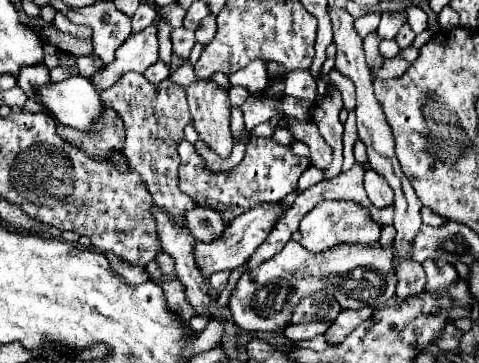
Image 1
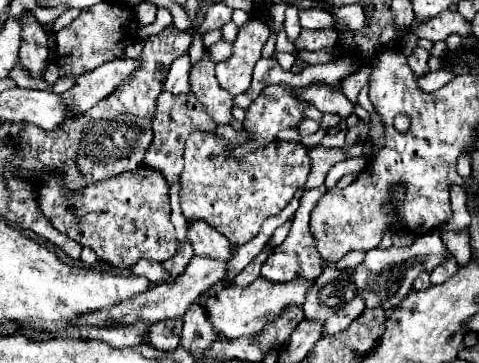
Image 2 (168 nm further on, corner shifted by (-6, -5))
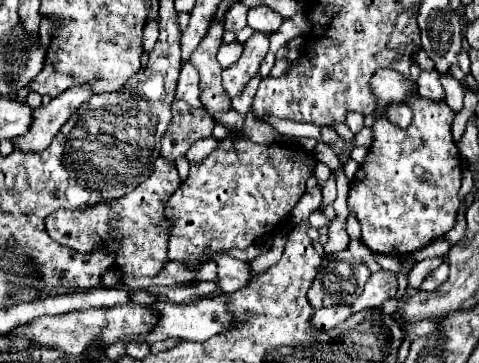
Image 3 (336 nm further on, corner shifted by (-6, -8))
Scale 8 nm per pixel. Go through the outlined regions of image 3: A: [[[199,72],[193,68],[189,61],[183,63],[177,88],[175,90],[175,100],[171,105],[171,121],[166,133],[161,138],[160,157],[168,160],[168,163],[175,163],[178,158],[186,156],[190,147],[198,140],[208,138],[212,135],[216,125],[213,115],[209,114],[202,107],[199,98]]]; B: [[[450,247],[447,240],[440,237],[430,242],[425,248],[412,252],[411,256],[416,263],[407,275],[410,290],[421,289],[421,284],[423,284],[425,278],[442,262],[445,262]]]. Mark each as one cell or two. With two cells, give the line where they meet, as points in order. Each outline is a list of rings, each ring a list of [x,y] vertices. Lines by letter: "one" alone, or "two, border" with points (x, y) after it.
A: two, border (175, 99), (181, 99), (194, 107), (201, 107)
B: two, border (445, 258), (443, 256), (432, 256), (416, 262)

